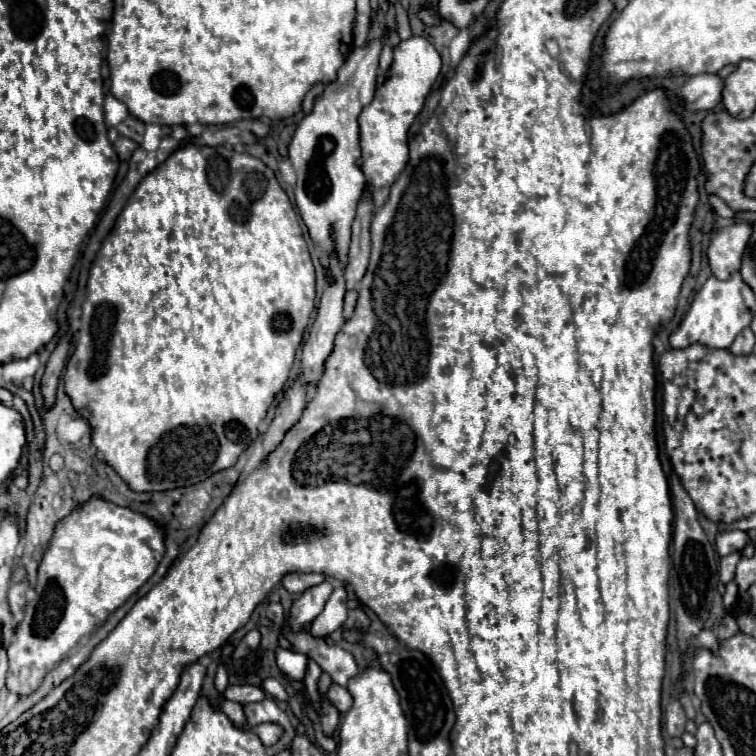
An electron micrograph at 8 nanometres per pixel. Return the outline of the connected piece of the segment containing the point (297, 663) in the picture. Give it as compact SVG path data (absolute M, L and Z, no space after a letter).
M277 648L277 666L293 680L303 680L307 668L307 656L301 652L285 652L285 648Z

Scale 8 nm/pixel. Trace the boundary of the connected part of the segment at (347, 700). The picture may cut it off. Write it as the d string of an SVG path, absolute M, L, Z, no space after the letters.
M333 684L333 686L329 688L327 698L337 706L337 710L339 710L341 714L345 714L345 712L351 708L351 704L353 704L353 698L351 698L351 694L347 692L347 688L337 686L337 684Z

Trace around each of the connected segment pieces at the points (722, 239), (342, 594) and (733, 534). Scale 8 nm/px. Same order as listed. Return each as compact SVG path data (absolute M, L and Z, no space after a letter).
M733 222L731 226L717 230L707 248L707 260L713 276L717 276L719 280L727 280L733 272L739 270L749 236L751 224L747 222Z
M337 586L329 600L325 602L323 612L313 620L311 634L323 638L325 634L331 634L333 630L341 628L347 620L347 590L345 586Z
M729 530L729 532L721 532L715 540L717 544L717 554L719 556L727 556L731 552L737 552L737 550L743 550L745 544L749 542L747 534L745 532L739 532L739 530Z

